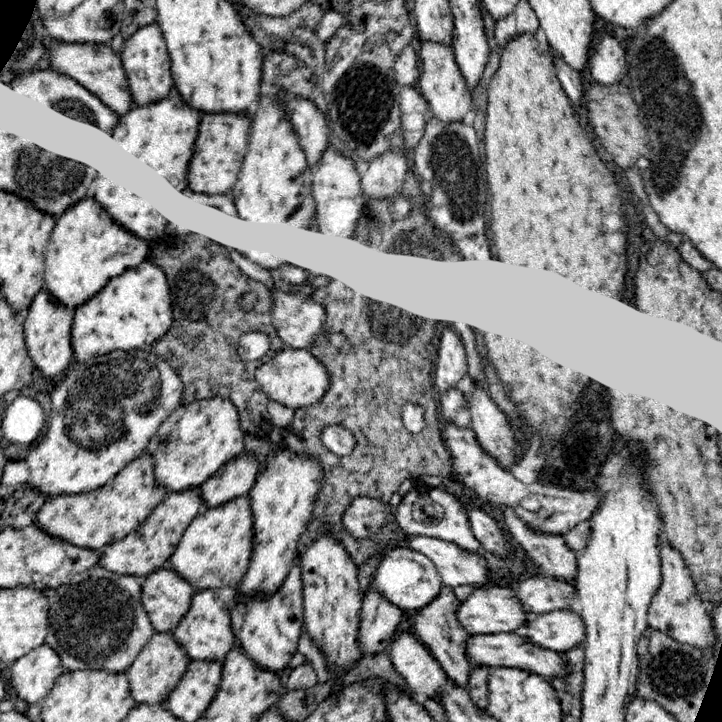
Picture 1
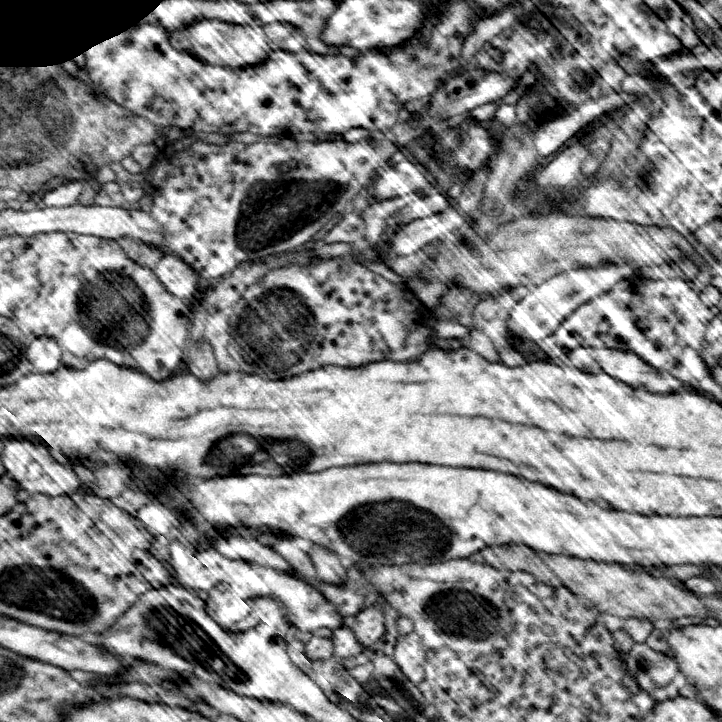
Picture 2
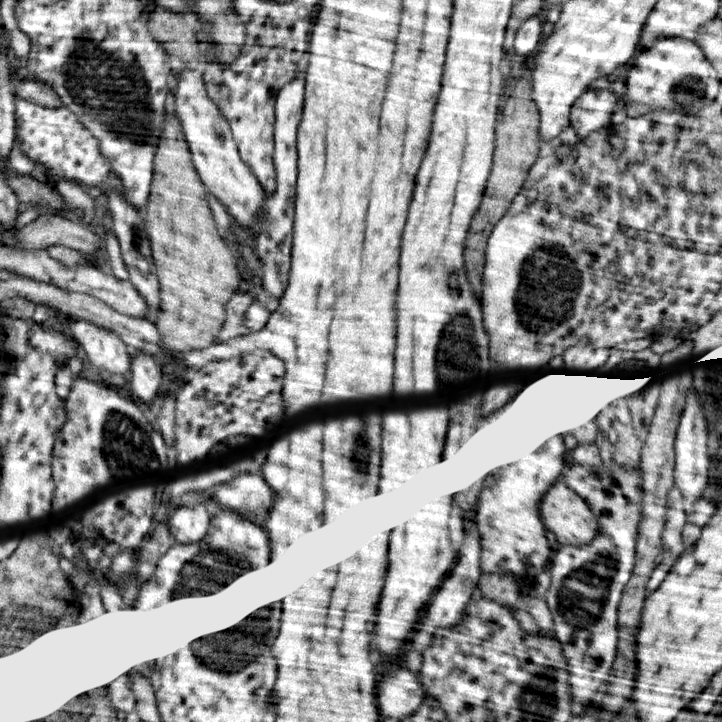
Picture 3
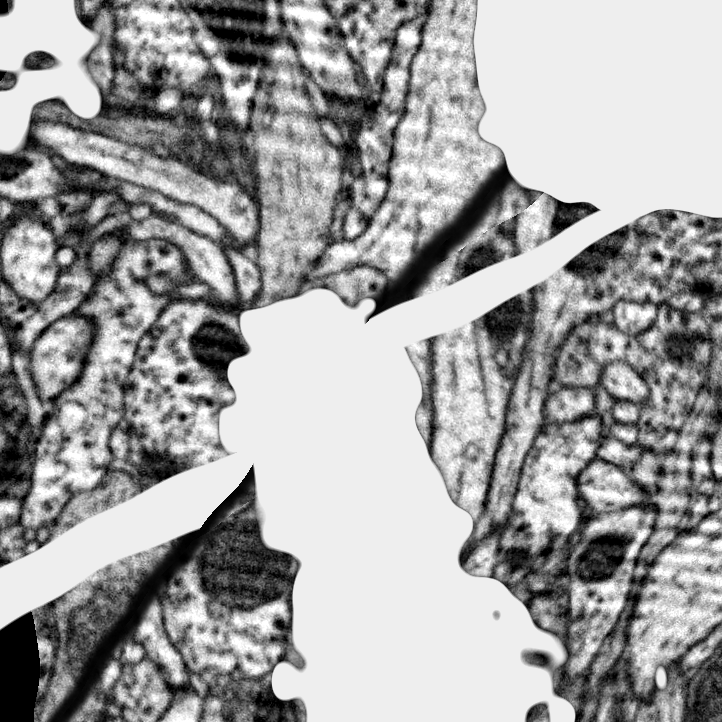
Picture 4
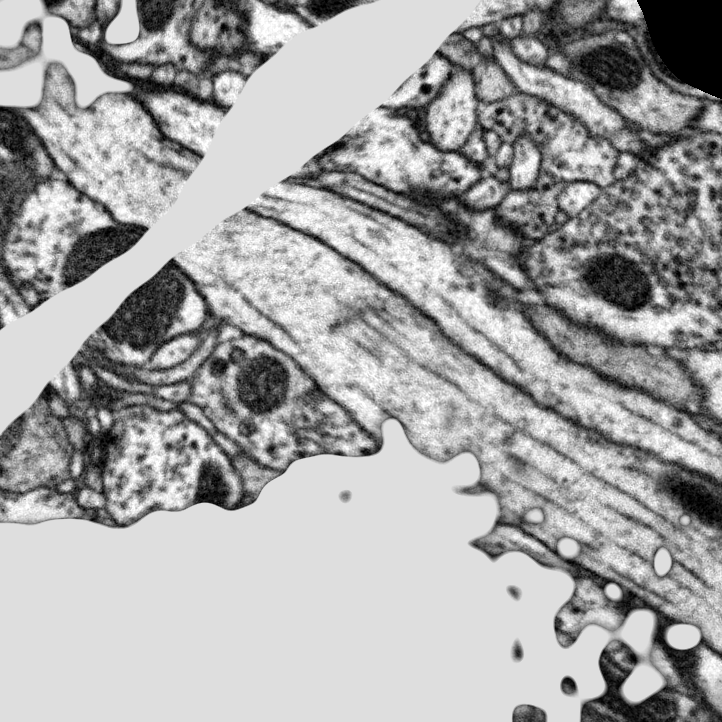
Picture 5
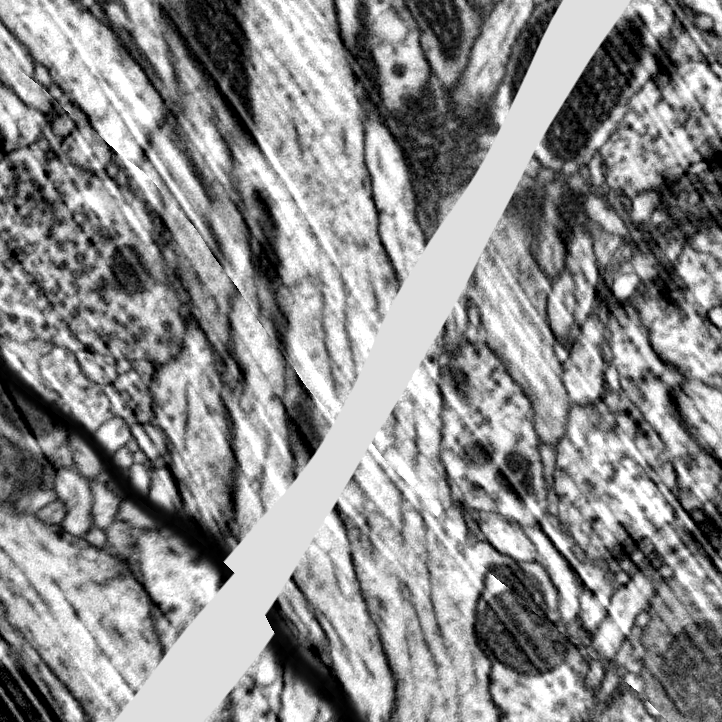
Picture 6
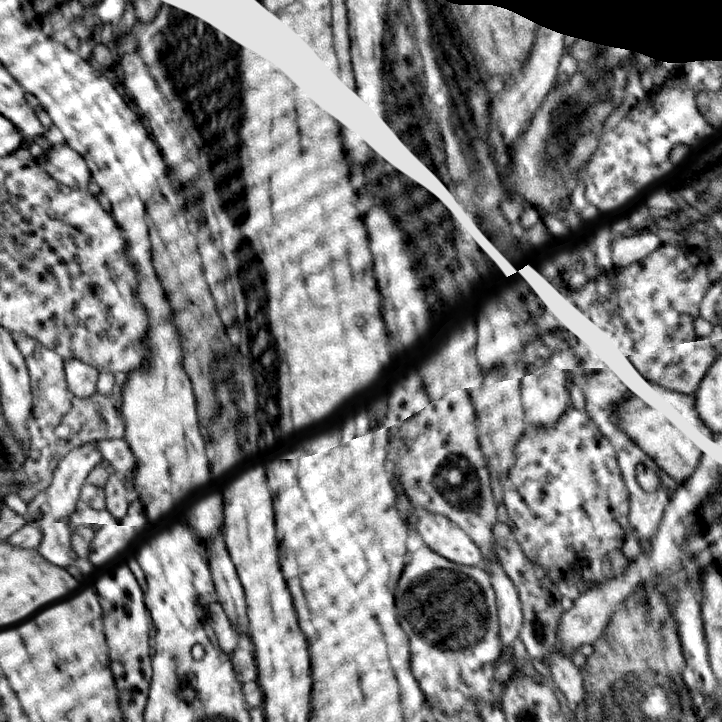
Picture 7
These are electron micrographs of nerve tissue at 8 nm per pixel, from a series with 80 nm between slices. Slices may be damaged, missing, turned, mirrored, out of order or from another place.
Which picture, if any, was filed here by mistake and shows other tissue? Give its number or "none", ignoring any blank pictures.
1

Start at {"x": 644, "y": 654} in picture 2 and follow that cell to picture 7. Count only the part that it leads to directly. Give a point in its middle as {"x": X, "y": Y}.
{"x": 66, "y": 163}

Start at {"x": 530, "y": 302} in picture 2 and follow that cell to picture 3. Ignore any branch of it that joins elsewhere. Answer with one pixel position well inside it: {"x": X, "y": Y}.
{"x": 215, "y": 157}

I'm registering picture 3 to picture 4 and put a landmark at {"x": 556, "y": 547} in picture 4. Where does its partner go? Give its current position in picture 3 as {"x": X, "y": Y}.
{"x": 534, "y": 586}

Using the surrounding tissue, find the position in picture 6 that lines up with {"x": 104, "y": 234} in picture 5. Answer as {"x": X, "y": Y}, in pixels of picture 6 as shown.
{"x": 510, "y": 664}

